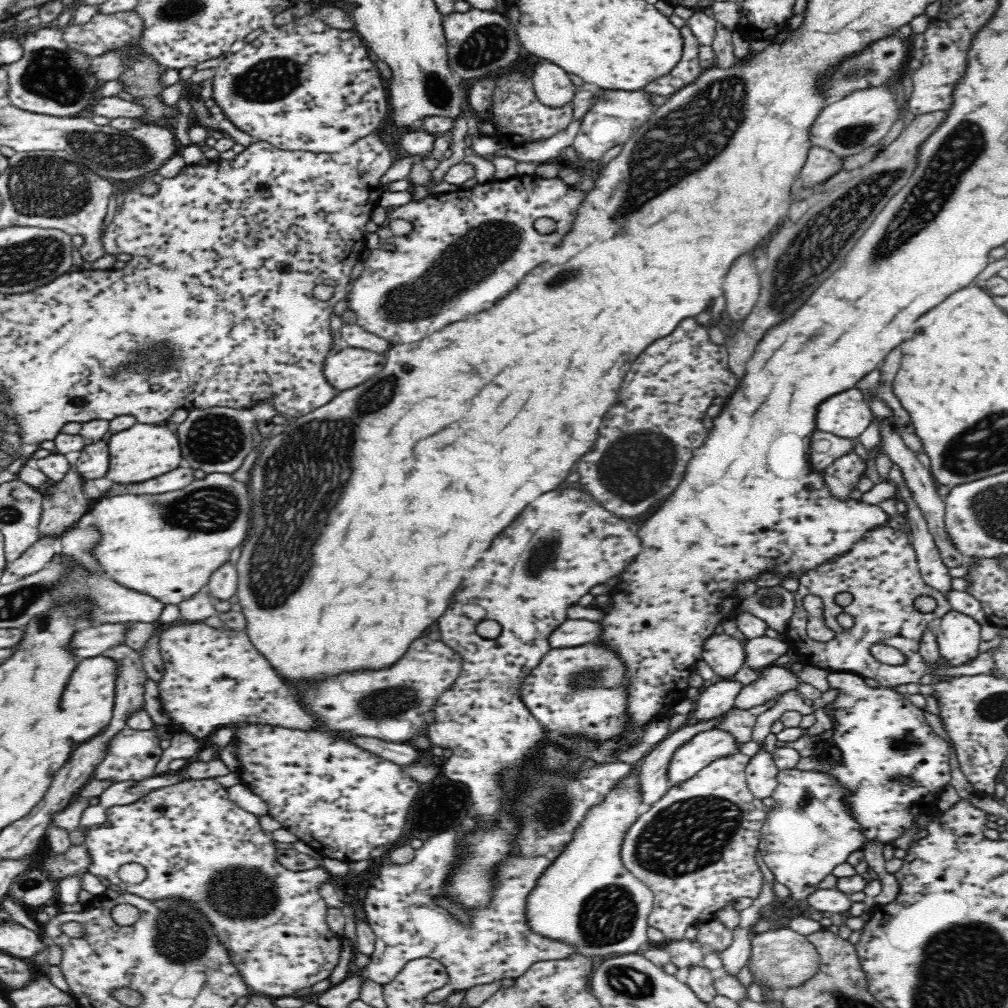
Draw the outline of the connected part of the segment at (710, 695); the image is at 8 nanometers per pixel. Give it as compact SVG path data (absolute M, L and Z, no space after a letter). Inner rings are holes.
M722 679L720 682L712 684L700 696L697 705L690 714L691 720L708 720L718 714L723 714L732 709L736 696L740 694L744 684L737 680L728 681Z

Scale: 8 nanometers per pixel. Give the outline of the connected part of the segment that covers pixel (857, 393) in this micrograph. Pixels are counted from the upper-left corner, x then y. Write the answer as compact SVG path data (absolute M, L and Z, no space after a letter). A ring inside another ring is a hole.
M858 387L831 396L818 408L817 428L842 438L858 438L870 424L873 413Z

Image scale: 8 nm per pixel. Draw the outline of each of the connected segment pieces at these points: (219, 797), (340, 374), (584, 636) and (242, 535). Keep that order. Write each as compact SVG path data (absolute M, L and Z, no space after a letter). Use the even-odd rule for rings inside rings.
M215 778L180 780L157 788L132 804L112 806L106 814L102 824L90 827L85 834L84 845L90 859L87 872L104 876L111 884L119 886L121 892L147 900L172 897L193 902L213 924L213 930L228 949L237 971L253 992L281 1003L285 997L294 997L298 990L328 979L338 966L342 940L331 932L327 923L328 903L319 894L320 884L329 882L331 874L321 867L290 871L280 865L274 856L272 834L260 829L255 814L232 802L227 789ZM160 806L166 809L160 812ZM128 863L144 866L148 878L136 886L124 886L118 878L118 870Z
M346 347L325 357L323 373L328 383L340 392L370 380L382 368L384 368L384 354Z
M566 620L560 624L549 637L551 649L572 648L580 644L596 641L600 634L600 626L588 620Z
M226 472L205 474L202 479L194 479L188 488L178 492L155 495L120 495L99 498L93 507L95 526L104 540L95 548L95 557L105 572L118 584L150 594L164 604L179 604L192 599L206 589L208 578L220 564L230 560L230 554L248 536L250 526L250 492L244 482L240 482Z

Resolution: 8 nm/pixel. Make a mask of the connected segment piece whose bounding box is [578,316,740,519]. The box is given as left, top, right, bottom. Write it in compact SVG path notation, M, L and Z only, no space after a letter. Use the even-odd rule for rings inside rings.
M690 316L688 320L682 320L670 336L650 344L626 374L618 392L620 398L614 408L610 408L608 416L604 416L594 448L578 460L580 484L602 507L619 518L634 518L650 512L662 498L676 490L694 451L704 444L709 430L702 423L702 418L709 406L714 404L716 396L729 397L740 384L740 378L729 369L726 347L713 344L708 331L709 325L699 323Z

